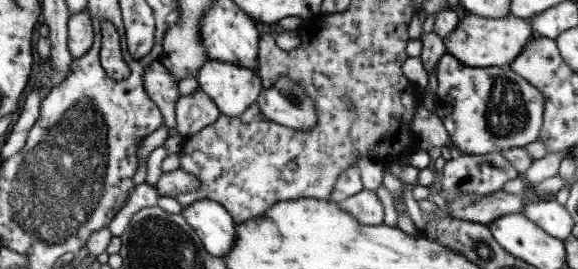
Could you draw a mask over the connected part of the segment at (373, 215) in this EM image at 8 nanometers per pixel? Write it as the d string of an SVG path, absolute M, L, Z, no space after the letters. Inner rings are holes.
M365 188L361 193L346 199L335 201L344 210L349 210L359 221L369 225L381 225L385 223L385 205L376 191Z

